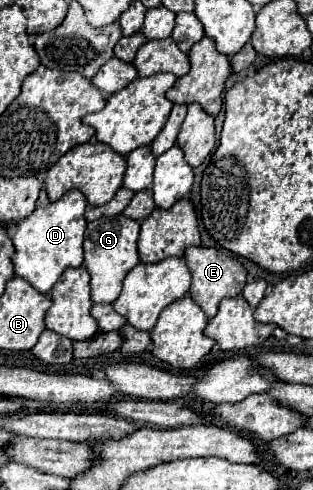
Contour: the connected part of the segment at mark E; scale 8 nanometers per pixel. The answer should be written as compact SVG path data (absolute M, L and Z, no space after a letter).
M189 247L185 251L185 261L187 267L193 275L193 283L191 283L191 297L199 303L199 307L203 309L203 313L211 319L217 309L221 299L225 297L235 297L241 295L245 283L247 283L247 269L243 267L243 263L233 257L229 251L225 249L213 249L213 247Z

